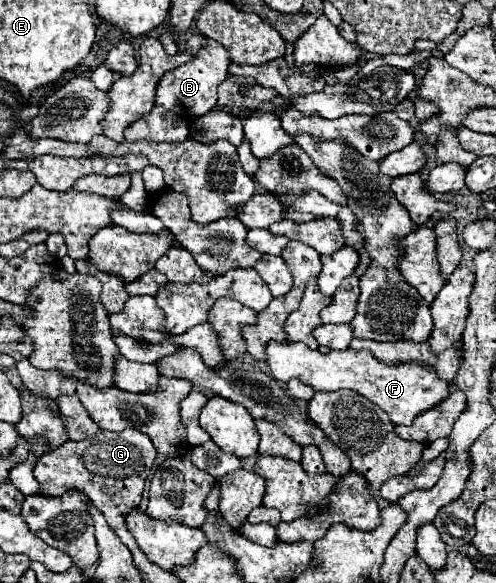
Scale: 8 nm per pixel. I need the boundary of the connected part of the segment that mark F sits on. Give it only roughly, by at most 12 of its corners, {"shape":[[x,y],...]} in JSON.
{"shape":[[270,343],[270,375],[316,391],[350,389],[394,425],[450,395],[426,363],[370,351],[322,355]]}

